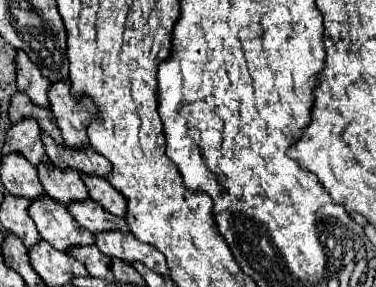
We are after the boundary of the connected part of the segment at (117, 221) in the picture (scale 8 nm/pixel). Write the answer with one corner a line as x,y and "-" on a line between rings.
89,200
89,202
73,202
73,206
69,206
67,210
71,210
71,216
85,230
89,230
93,234
107,232
107,230
127,230
127,224
125,224
123,218
117,218
117,216
105,212
93,200

